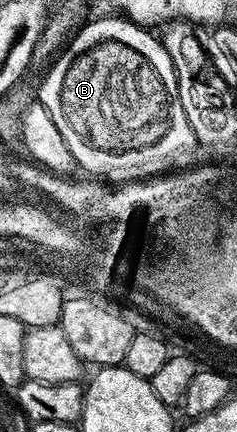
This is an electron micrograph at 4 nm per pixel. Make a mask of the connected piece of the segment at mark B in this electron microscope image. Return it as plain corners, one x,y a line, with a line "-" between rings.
126,17
119,19
95,19
92,18
82,29
71,36
67,46
61,51
54,65
45,71
43,80
39,83
38,102
43,104
44,109
53,117
53,125
65,137
65,145
69,145
69,153
73,153
76,164
80,168
84,167
86,174
91,177
98,177
112,185
122,185
131,180
150,180
152,177
163,177
168,172
177,172
180,169
192,167
197,163
201,144
199,138
195,136
195,131
189,125
189,117
185,117
185,109
181,105
179,96
179,82
173,61
165,49
162,38
158,34
152,33
148,28
132,23

